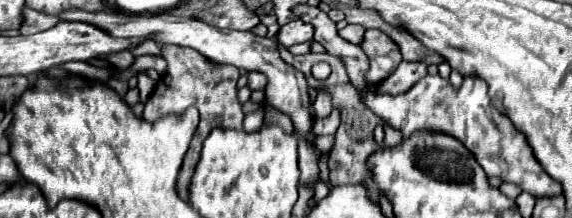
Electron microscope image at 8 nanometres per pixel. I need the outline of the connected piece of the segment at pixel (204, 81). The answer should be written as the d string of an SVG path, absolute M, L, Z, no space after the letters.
M175 45L163 47L163 59L167 61L167 71L157 81L153 95L145 103L143 119L151 121L151 123L161 119L161 115L165 115L165 113L159 113L161 109L187 109L189 105L195 105L199 109L199 127L195 131L195 137L191 141L189 151L185 153L185 159L183 159L183 165L181 165L179 177L177 177L177 193L183 201L188 202L191 175L193 175L193 169L199 161L201 145L207 139L207 133L211 133L211 129L215 129L215 127L241 129L243 111L241 111L241 103L237 99L239 69L229 67L229 65L215 65L215 63L207 61L205 57L201 57L199 53L195 53L193 49L175 47Z

